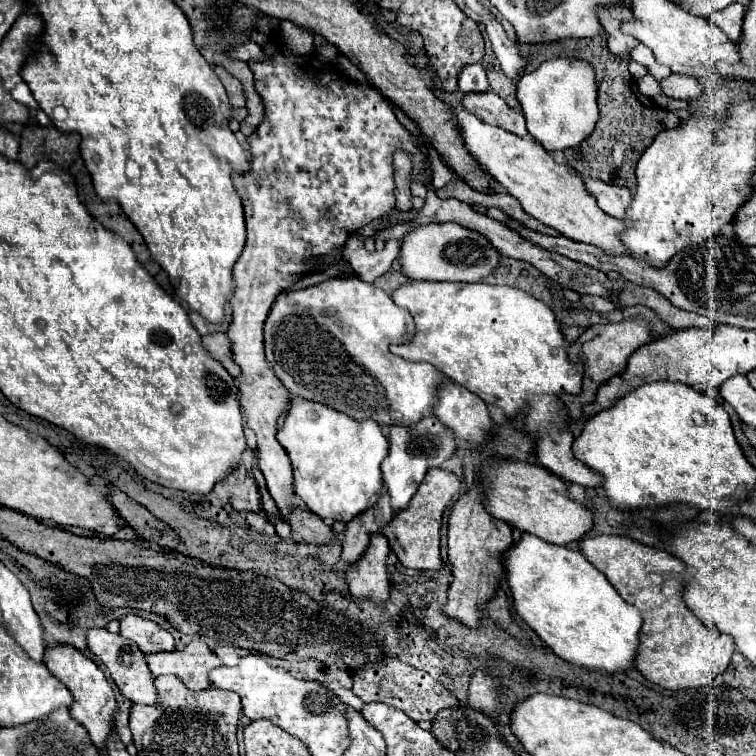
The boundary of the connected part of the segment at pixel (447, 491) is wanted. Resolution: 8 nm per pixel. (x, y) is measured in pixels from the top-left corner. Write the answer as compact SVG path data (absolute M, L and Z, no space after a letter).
M430 468L422 484L418 486L418 492L414 494L412 502L408 504L408 510L396 514L392 522L382 530L382 534L390 542L390 548L398 554L398 560L406 568L440 570L444 566L440 558L440 526L444 508L458 492L460 492L460 480L456 474L442 468Z

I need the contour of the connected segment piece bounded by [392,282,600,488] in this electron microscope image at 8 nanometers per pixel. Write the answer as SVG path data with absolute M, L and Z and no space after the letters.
M410 282L394 290L392 300L410 310L416 336L406 346L392 346L392 354L410 360L410 362L428 362L444 372L450 380L468 388L472 394L480 396L486 404L502 408L508 420L514 420L518 414L524 416L524 430L536 438L534 454L540 460L540 466L552 470L566 482L576 482L582 486L598 488L600 478L592 474L582 462L572 454L574 436L568 430L568 416L564 416L562 394L580 394L584 366L568 358L564 346L564 334L556 322L554 312L532 294L512 286L500 284L460 284L460 282Z

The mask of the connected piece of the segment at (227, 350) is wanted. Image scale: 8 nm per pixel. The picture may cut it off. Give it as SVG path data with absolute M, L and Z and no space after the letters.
M210 334L210 336L204 336L202 338L204 342L204 348L208 352L214 354L214 358L218 358L218 362L222 362L222 366L226 366L232 358L232 342L228 340L226 334Z

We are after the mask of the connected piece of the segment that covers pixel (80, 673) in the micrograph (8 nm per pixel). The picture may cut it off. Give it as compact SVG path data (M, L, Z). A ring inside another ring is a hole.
M70 646L48 648L46 668L72 692L72 696L74 696L74 704L70 708L72 718L86 728L92 744L96 744L98 752L104 754L104 746L106 746L108 736L112 734L114 716L116 716L116 698L114 698L114 692L104 676L104 672L92 660L88 660L78 650L72 650Z

